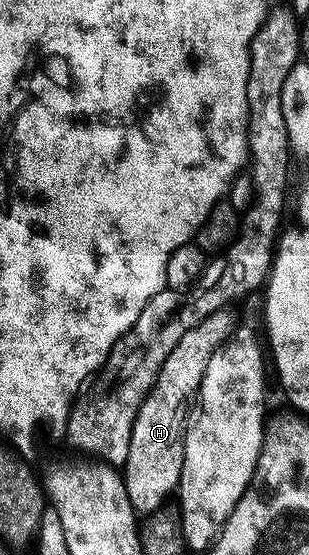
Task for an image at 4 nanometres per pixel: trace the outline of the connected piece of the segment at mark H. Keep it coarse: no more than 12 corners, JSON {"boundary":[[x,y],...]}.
{"boundary":[[215,311],[167,355],[137,412],[123,480],[153,515],[181,482],[189,404],[232,336]]}

